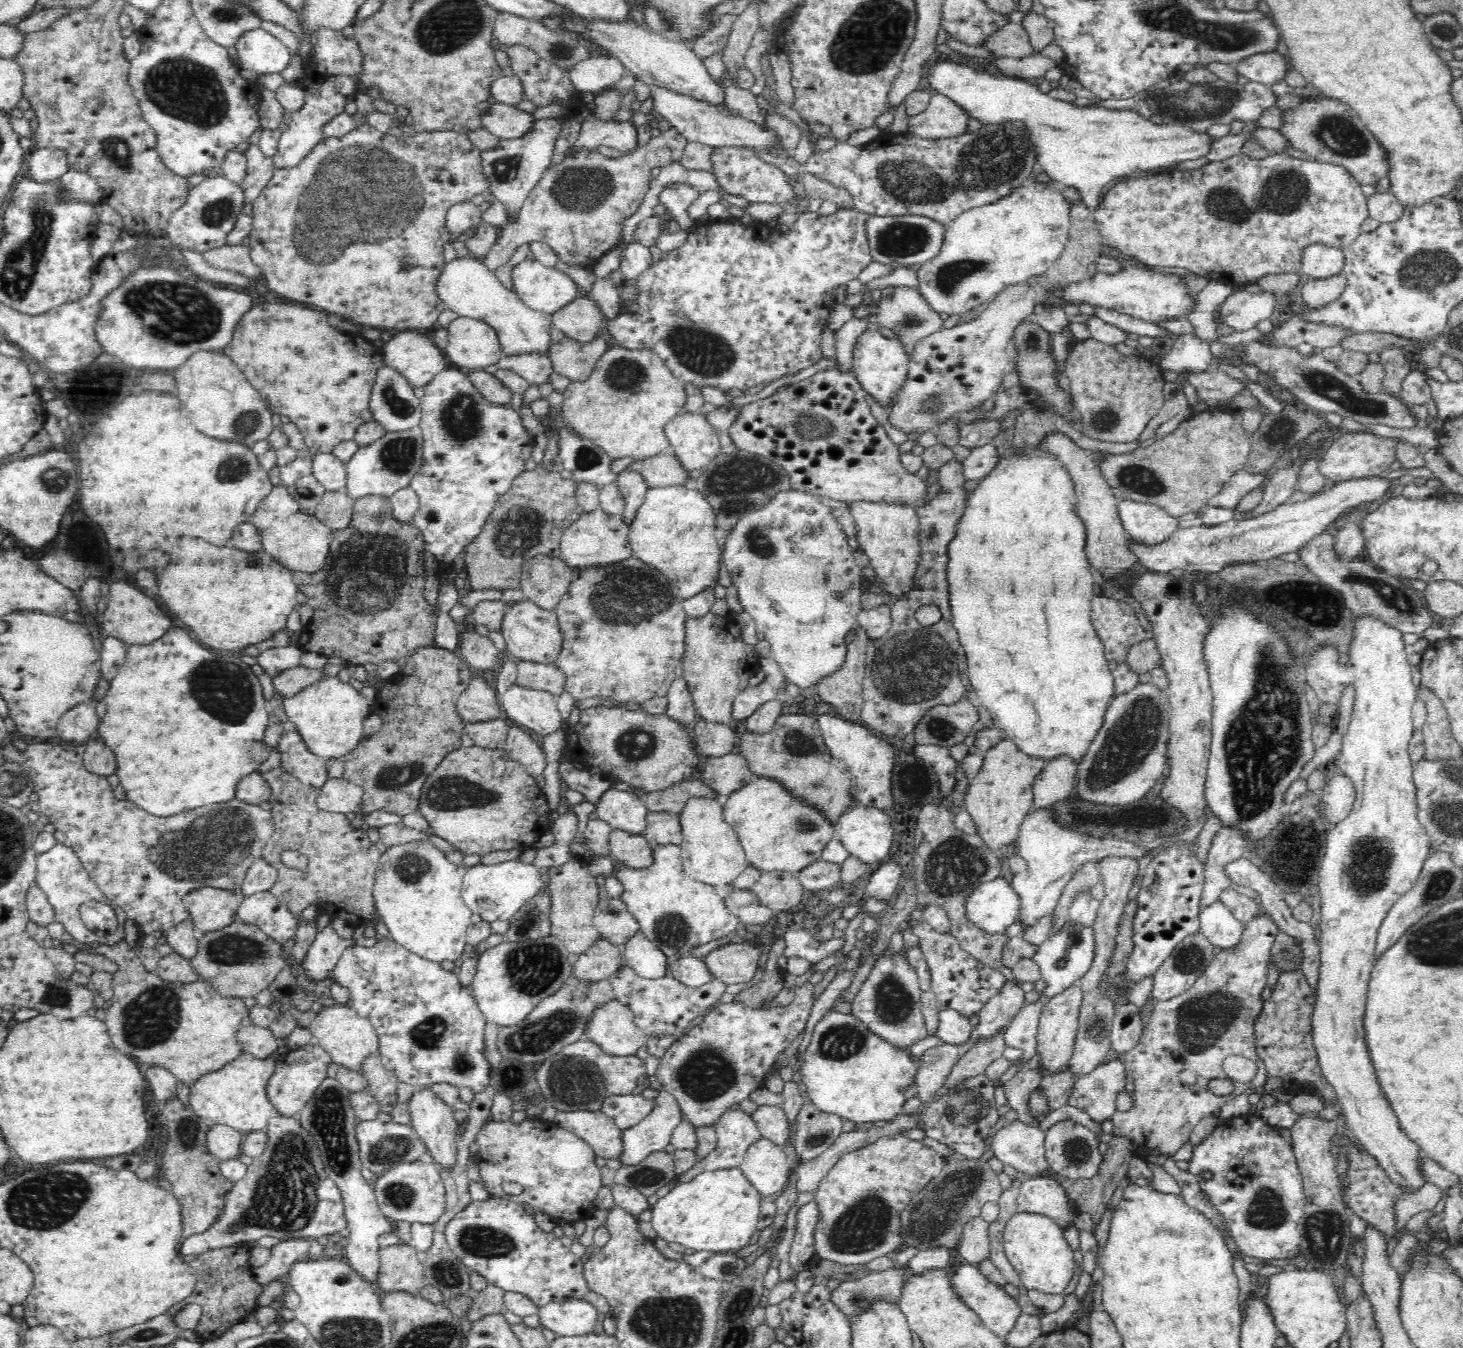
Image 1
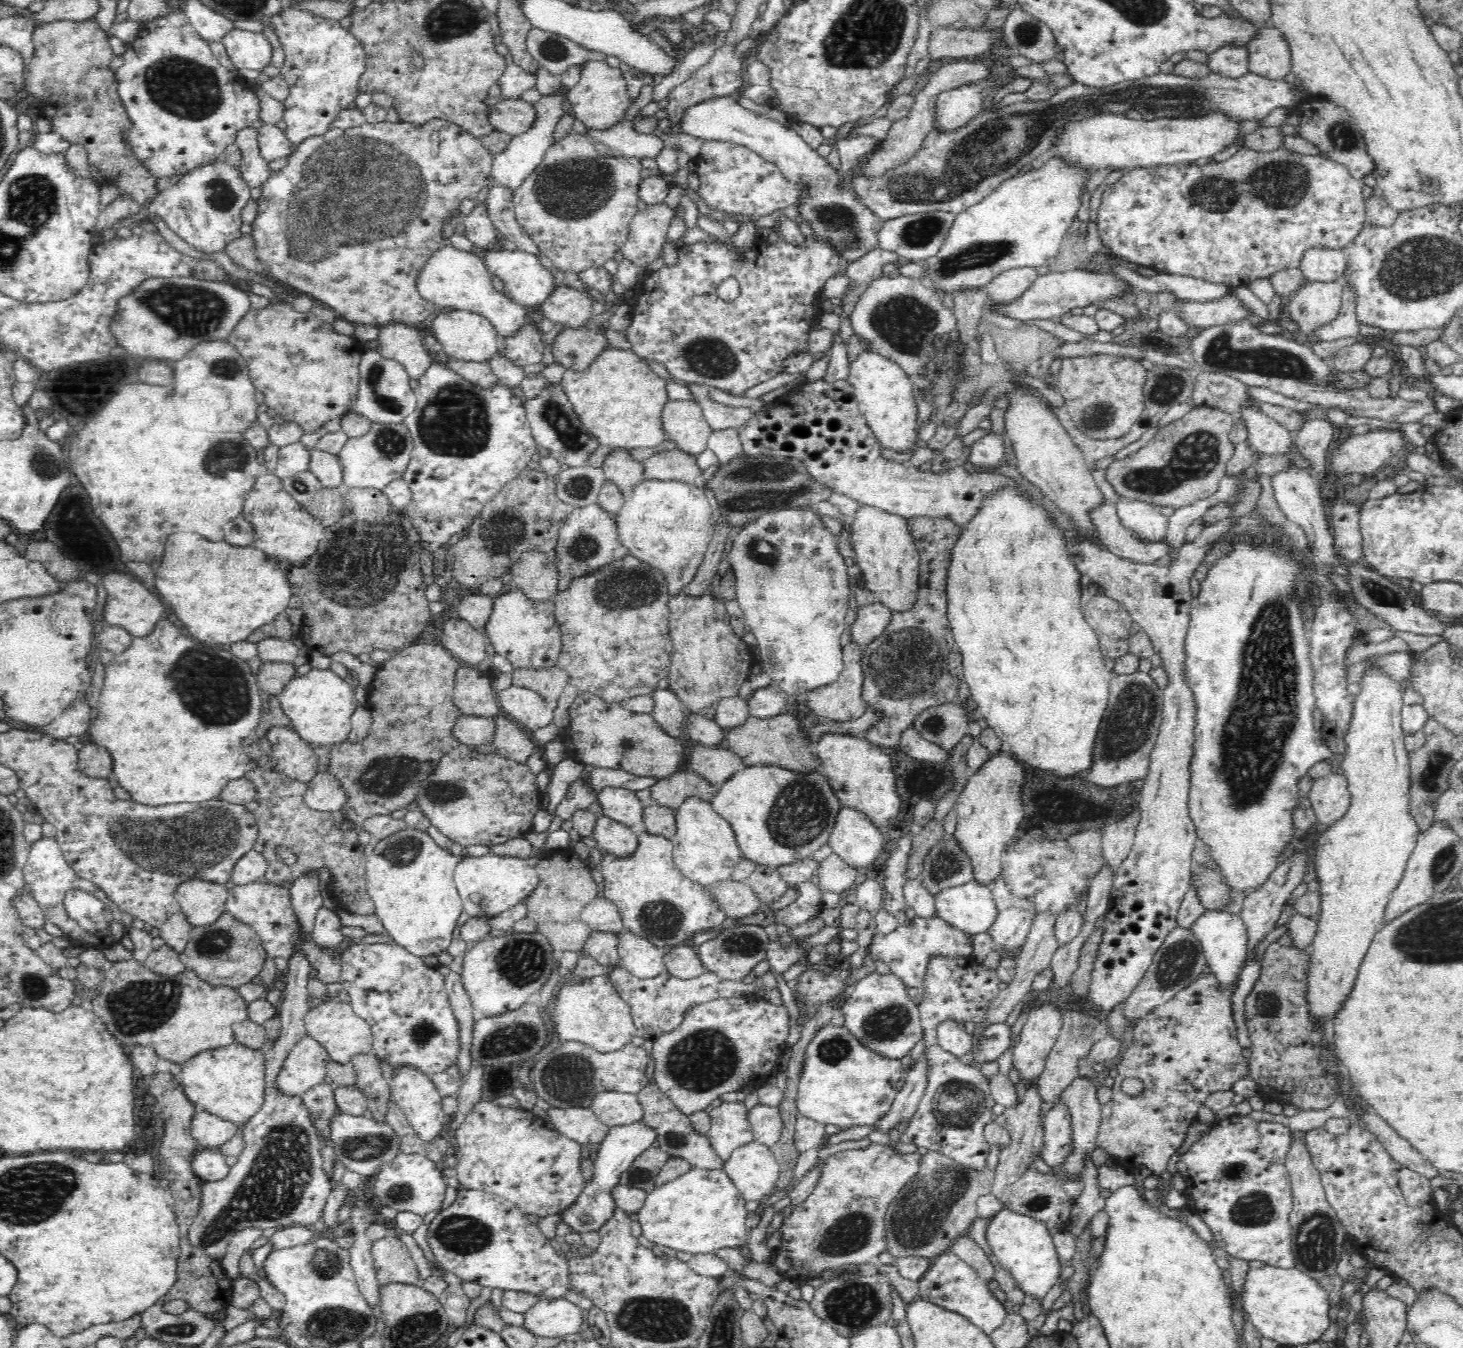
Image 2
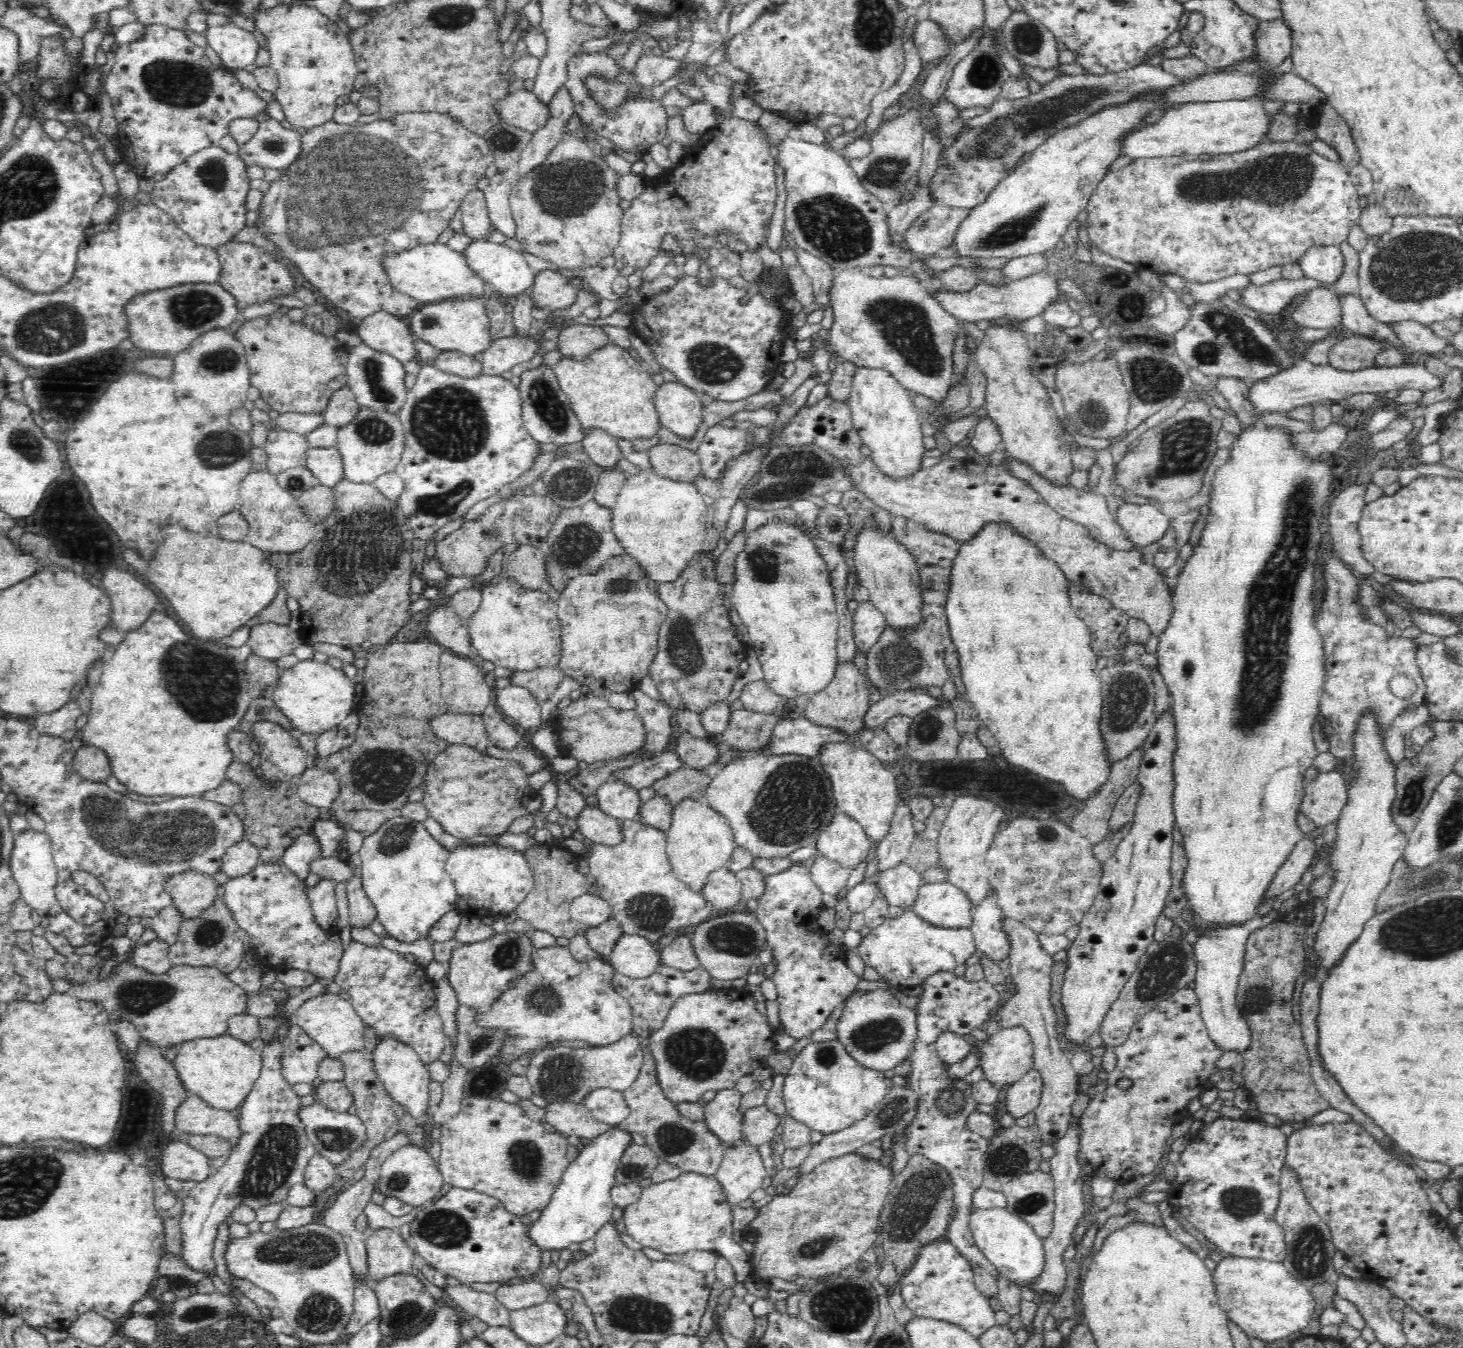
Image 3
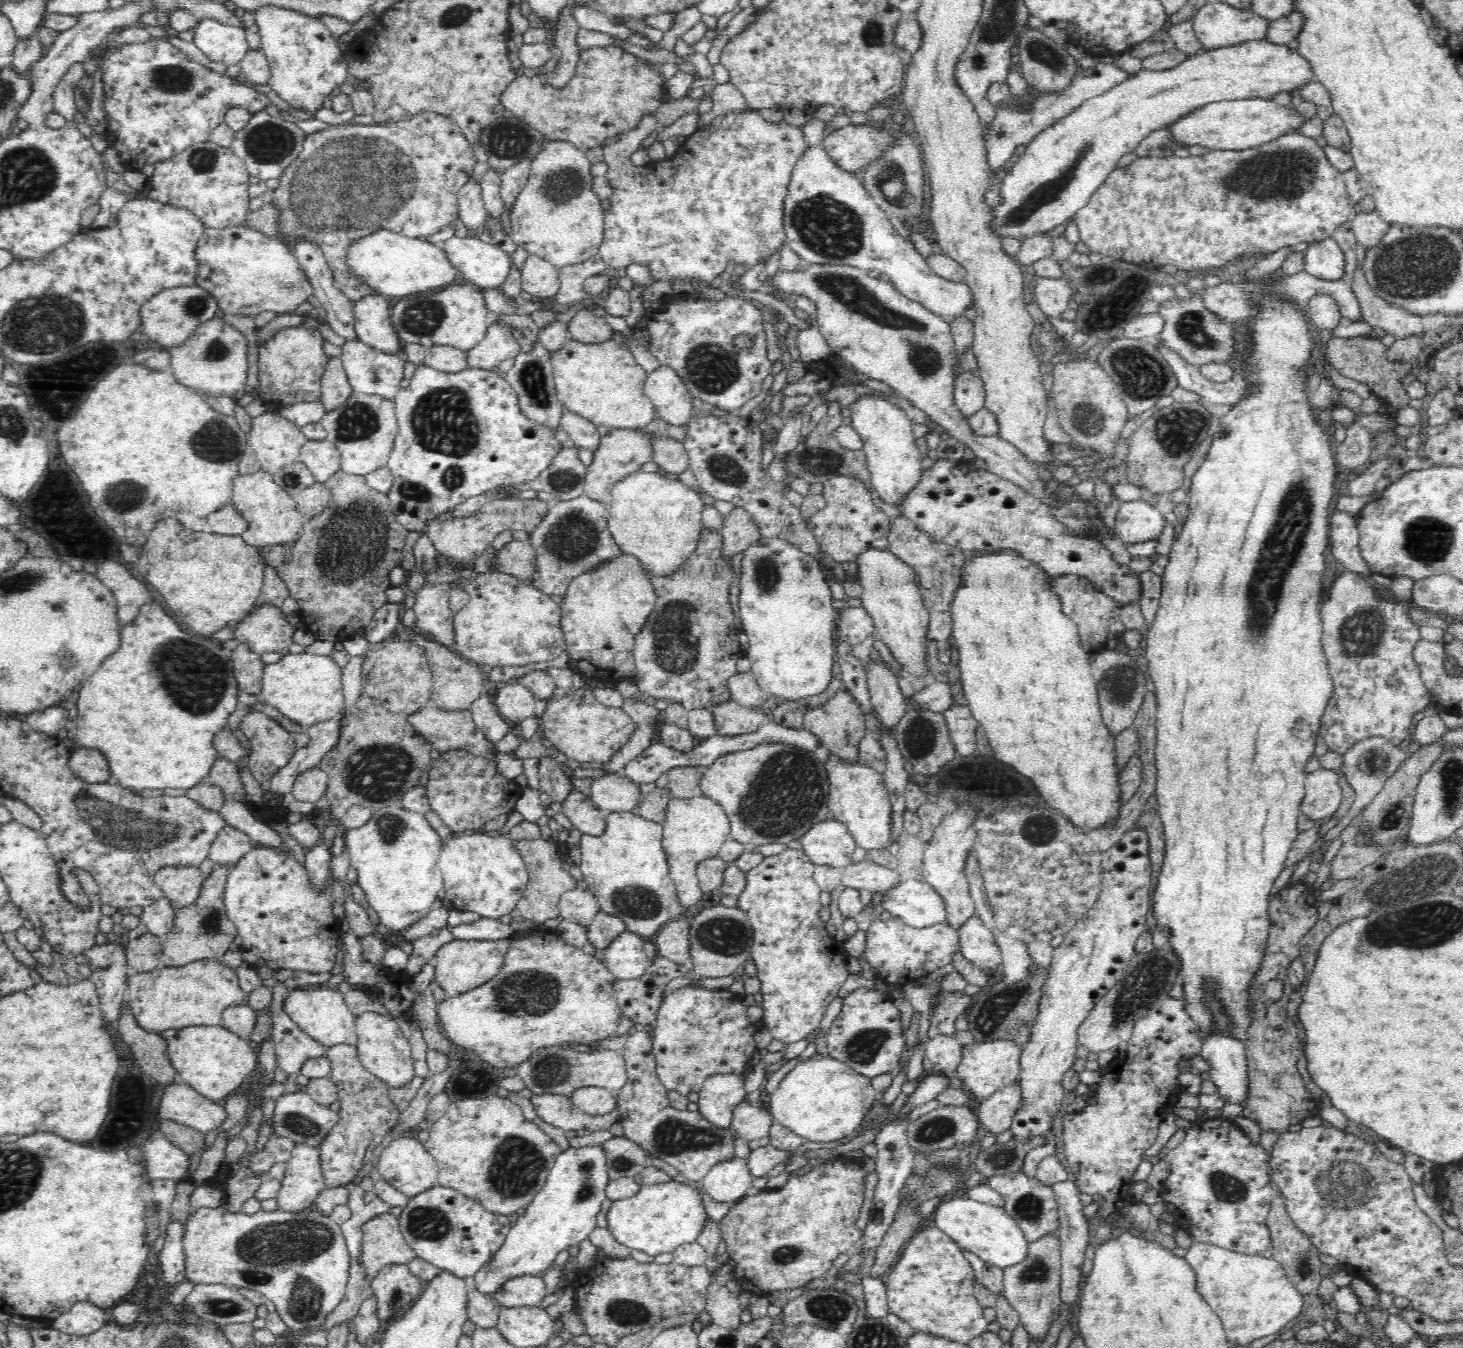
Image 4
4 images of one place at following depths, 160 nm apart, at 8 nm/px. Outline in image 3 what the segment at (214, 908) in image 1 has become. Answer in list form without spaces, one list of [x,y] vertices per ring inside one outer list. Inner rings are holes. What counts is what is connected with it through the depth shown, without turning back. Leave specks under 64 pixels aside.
[[[184,871],[170,876],[164,885],[182,918],[198,916],[221,892],[213,875],[203,872]]]

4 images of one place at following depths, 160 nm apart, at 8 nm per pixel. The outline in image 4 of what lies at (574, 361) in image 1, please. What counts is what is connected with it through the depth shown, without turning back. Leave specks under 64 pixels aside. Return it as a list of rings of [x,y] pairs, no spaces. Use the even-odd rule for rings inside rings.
[[[589,308],[580,310],[569,325],[569,338],[587,343],[601,343],[612,338],[613,330],[602,316],[596,316]]]

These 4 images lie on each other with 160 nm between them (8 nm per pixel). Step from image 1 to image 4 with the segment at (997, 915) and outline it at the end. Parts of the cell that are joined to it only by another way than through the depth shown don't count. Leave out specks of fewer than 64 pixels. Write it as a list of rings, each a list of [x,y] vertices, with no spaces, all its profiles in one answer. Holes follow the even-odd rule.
[[[900,880],[881,895],[879,910],[900,918],[912,928],[926,928],[945,922],[944,905],[929,884],[916,880]]]

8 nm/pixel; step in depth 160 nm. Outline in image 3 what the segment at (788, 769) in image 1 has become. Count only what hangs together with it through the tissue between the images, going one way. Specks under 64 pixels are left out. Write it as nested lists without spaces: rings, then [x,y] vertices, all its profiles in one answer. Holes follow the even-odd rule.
[[[739,705],[732,708],[729,718],[722,732],[723,745],[752,753],[768,744],[772,728],[779,721],[773,712],[750,711]]]

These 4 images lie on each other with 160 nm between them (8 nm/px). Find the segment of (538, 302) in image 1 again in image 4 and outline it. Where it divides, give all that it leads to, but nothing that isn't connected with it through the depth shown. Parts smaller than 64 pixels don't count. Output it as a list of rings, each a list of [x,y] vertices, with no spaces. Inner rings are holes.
[[[448,238],[446,242],[440,244],[441,250],[446,255],[450,263],[458,272],[462,281],[475,285],[477,288],[501,289],[503,280],[509,269],[510,256],[495,245],[487,244],[476,238]]]

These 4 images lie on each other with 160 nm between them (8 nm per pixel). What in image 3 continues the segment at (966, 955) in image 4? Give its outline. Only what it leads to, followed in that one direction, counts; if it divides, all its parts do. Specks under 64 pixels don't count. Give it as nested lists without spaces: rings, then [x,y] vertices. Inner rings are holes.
[[[993,892],[971,910],[970,932],[973,934],[976,951],[982,952],[988,960],[1000,962],[1008,956],[1010,943],[1000,926],[1001,908]]]

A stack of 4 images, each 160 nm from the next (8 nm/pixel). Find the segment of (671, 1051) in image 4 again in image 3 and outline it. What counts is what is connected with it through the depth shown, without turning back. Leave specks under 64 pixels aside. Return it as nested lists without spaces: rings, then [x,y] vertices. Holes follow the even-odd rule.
[[[716,988],[679,996],[663,1025],[650,1034],[647,1043],[656,1061],[658,1082],[665,1095],[674,1103],[698,1102],[706,1091],[734,1087],[740,1077],[765,1066],[766,1056],[774,1050],[774,1033],[766,1015],[758,1012],[755,1000],[744,990]]]

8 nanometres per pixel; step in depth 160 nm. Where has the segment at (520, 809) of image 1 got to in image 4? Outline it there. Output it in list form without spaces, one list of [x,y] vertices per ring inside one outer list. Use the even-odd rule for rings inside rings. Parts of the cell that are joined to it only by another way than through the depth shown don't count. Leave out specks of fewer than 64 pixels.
[[[465,751],[439,754],[431,760],[427,777],[426,795],[431,810],[436,812],[454,833],[476,829],[484,821],[498,815],[512,814],[516,800],[522,796],[522,789],[516,786],[513,779],[504,778],[495,772],[495,762],[492,758]]]

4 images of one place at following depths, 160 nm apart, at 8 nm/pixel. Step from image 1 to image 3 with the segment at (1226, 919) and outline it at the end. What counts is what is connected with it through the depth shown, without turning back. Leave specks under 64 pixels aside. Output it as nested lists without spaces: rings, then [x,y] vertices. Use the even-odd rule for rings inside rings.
[[[1272,908],[1268,917],[1254,917],[1242,926],[1228,928],[1210,928],[1202,932],[1197,942],[1193,944],[1193,953],[1196,961],[1194,975],[1194,989],[1196,993],[1201,1017],[1210,1040],[1222,1052],[1234,1052],[1242,1055],[1250,1048],[1250,1027],[1240,1013],[1237,1003],[1238,975],[1241,973],[1246,939],[1257,928],[1266,926],[1278,916],[1276,908]]]

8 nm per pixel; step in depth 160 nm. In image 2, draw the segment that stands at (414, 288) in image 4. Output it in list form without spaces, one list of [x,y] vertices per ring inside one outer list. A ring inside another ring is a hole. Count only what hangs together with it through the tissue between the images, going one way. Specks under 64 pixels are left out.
[[[454,246],[438,248],[415,272],[415,287],[418,294],[438,309],[452,306],[454,310],[469,309],[484,316],[494,327],[498,335],[506,338],[518,330],[530,316],[524,305],[512,301],[497,291],[492,285],[492,275],[486,270],[476,250],[464,252]]]

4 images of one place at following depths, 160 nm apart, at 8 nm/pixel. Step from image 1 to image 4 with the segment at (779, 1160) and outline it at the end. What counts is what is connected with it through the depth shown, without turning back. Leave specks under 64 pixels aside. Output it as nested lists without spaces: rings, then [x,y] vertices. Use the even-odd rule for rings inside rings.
[[[735,1156],[732,1161],[716,1164],[698,1184],[718,1204],[738,1203],[752,1187],[748,1160]]]

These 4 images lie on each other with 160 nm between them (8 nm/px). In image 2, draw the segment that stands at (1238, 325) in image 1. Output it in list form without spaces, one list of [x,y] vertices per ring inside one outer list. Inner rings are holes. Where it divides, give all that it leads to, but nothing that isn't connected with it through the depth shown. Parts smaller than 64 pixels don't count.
[[[1232,291],[1226,298],[1214,300],[1214,302],[1192,302],[1177,299],[1173,304],[1173,309],[1178,315],[1178,319],[1182,323],[1184,322],[1189,329],[1216,326],[1232,322],[1232,320],[1244,320],[1244,318],[1257,320]]]

